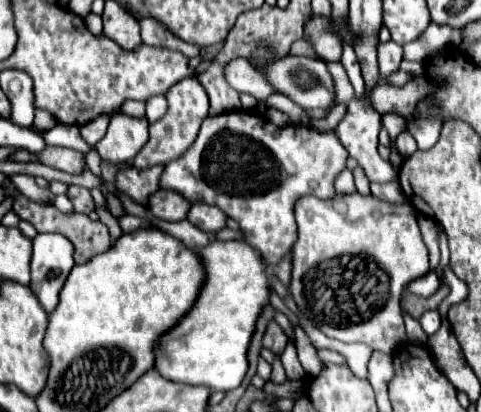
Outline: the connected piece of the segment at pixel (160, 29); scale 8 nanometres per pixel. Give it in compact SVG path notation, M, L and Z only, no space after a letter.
M139 20L139 26L141 26L141 38L149 46L167 46L167 48L183 52L189 58L201 52L199 46L173 36L173 32L169 32L169 28L165 28L163 24L157 24L157 20Z

